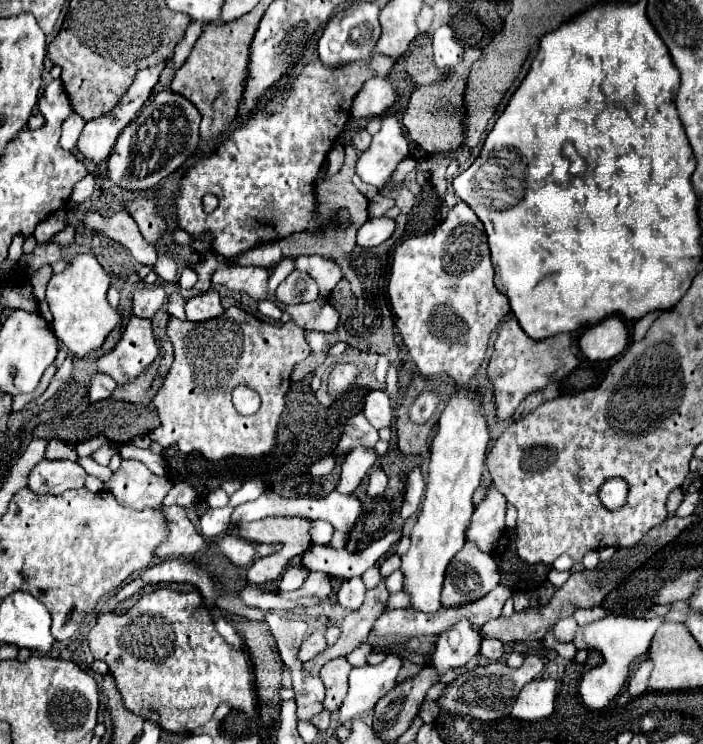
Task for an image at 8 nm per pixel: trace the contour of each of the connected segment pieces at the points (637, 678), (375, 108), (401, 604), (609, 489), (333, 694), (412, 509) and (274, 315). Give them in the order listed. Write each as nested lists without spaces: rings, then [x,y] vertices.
[[[642,660],[638,670],[632,674],[632,678],[630,678],[628,686],[626,686],[626,692],[630,694],[630,698],[638,698],[640,694],[644,694],[650,672],[652,672],[652,662],[650,660]]]
[[[384,78],[368,80],[362,86],[362,90],[358,92],[358,98],[354,98],[350,116],[354,116],[354,118],[378,116],[386,108],[390,108],[394,104],[394,100],[396,100],[396,92],[388,80],[384,80]]]
[[[404,590],[394,592],[388,600],[388,608],[406,608],[406,606],[410,606],[410,596]]]
[[[610,478],[610,480],[606,480],[606,484],[602,484],[598,494],[600,494],[602,504],[608,510],[618,510],[618,508],[622,508],[622,504],[626,504],[628,484],[622,478]]]
[[[334,658],[322,666],[320,678],[326,686],[326,698],[324,698],[326,710],[334,712],[340,708],[342,700],[346,698],[346,684],[352,670],[354,666],[346,658]]]
[[[414,468],[410,472],[406,482],[406,490],[402,502],[402,518],[408,520],[410,516],[418,512],[424,495],[424,482],[420,468]]]
[[[268,298],[258,300],[258,310],[260,310],[264,316],[272,318],[272,320],[280,320],[280,316],[282,316],[282,310],[280,310],[280,308]]]

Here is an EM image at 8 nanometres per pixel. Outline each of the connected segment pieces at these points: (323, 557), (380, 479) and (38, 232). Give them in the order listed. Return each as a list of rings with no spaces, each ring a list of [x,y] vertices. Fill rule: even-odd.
[[[402,532],[386,534],[382,540],[370,544],[366,550],[358,554],[352,554],[346,548],[336,550],[330,546],[312,546],[302,556],[302,566],[312,572],[324,572],[340,580],[350,580],[362,576],[370,566],[374,566],[378,558],[384,556],[400,540],[400,536]]]
[[[384,472],[370,474],[370,496],[380,496],[388,486],[388,476]]]
[[[46,218],[44,222],[40,222],[34,230],[34,238],[44,244],[48,242],[56,232],[60,232],[66,224],[70,224],[70,220],[62,220],[62,218]]]

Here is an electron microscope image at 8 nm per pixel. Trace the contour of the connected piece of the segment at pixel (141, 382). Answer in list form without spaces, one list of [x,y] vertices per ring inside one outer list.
[[[170,344],[170,356],[166,358],[166,354],[162,352],[160,358],[150,364],[150,368],[146,368],[146,372],[142,372],[142,376],[116,386],[116,390],[112,392],[114,400],[122,400],[122,402],[132,402],[132,404],[148,404],[150,398],[156,394],[156,390],[162,386],[162,378],[166,374],[166,370],[170,368],[172,362],[172,344]]]

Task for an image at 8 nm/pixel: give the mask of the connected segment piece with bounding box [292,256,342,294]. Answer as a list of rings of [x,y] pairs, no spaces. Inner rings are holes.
[[[298,256],[292,258],[296,270],[308,272],[320,286],[320,294],[330,294],[334,290],[334,286],[340,282],[342,272],[340,266],[328,258],[322,256]]]

